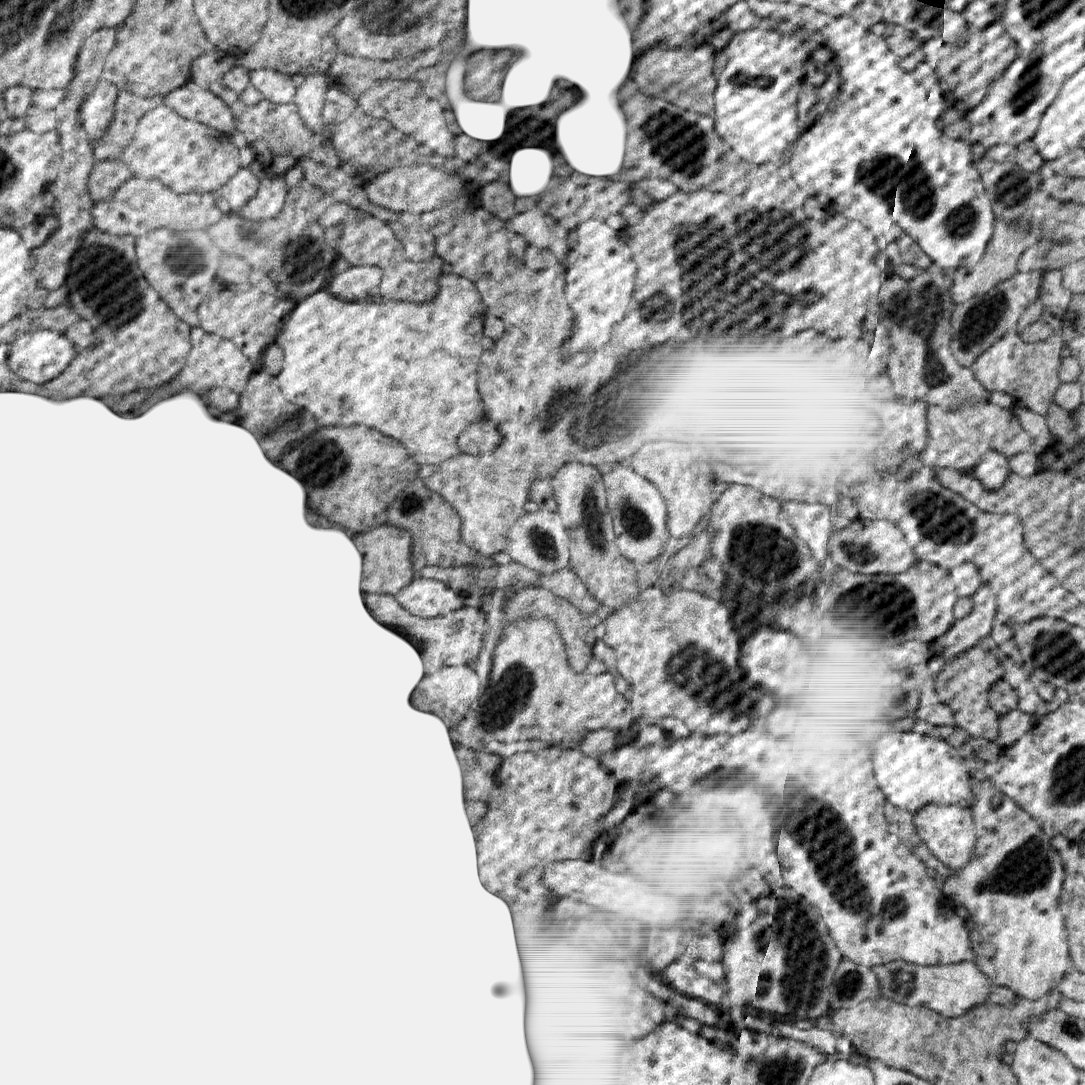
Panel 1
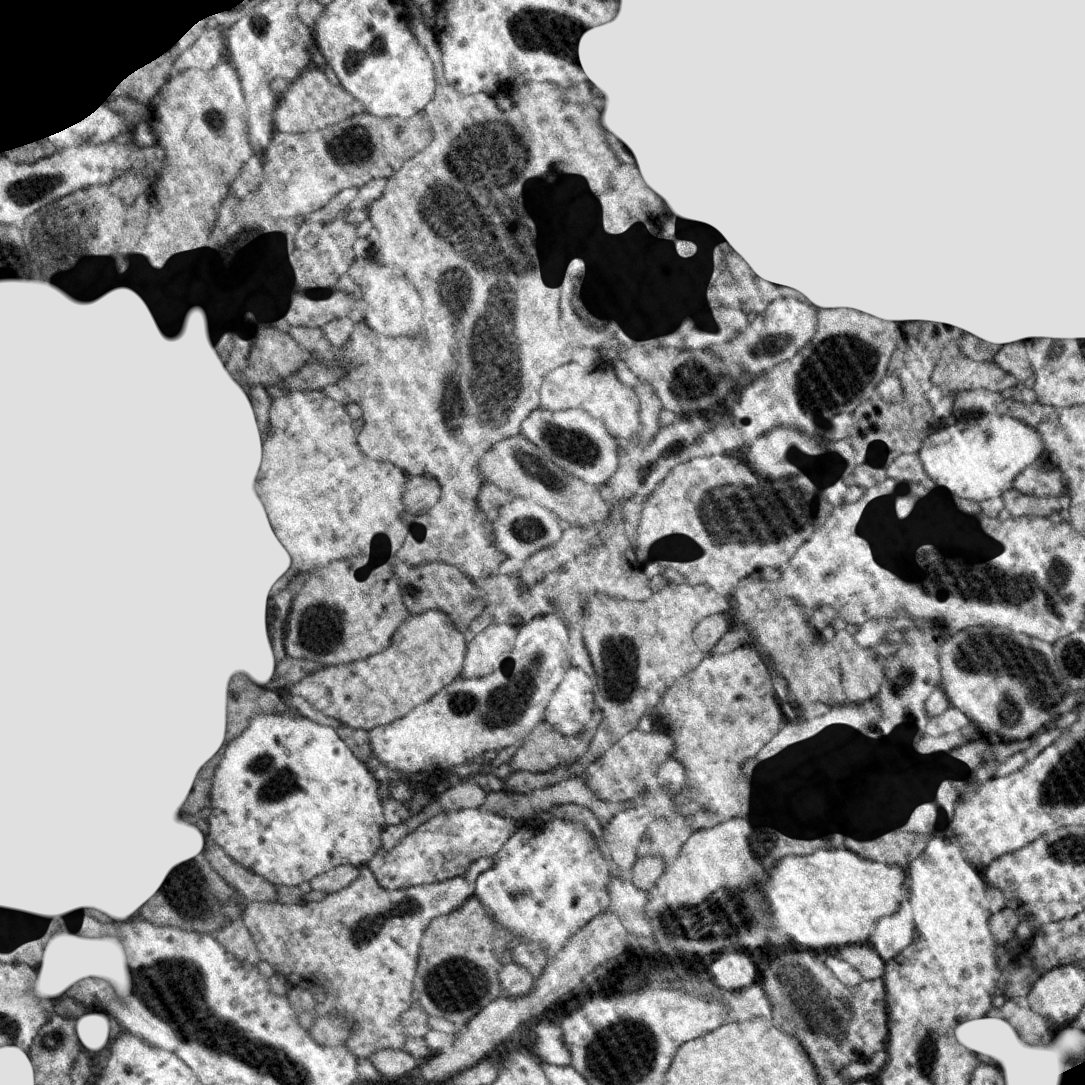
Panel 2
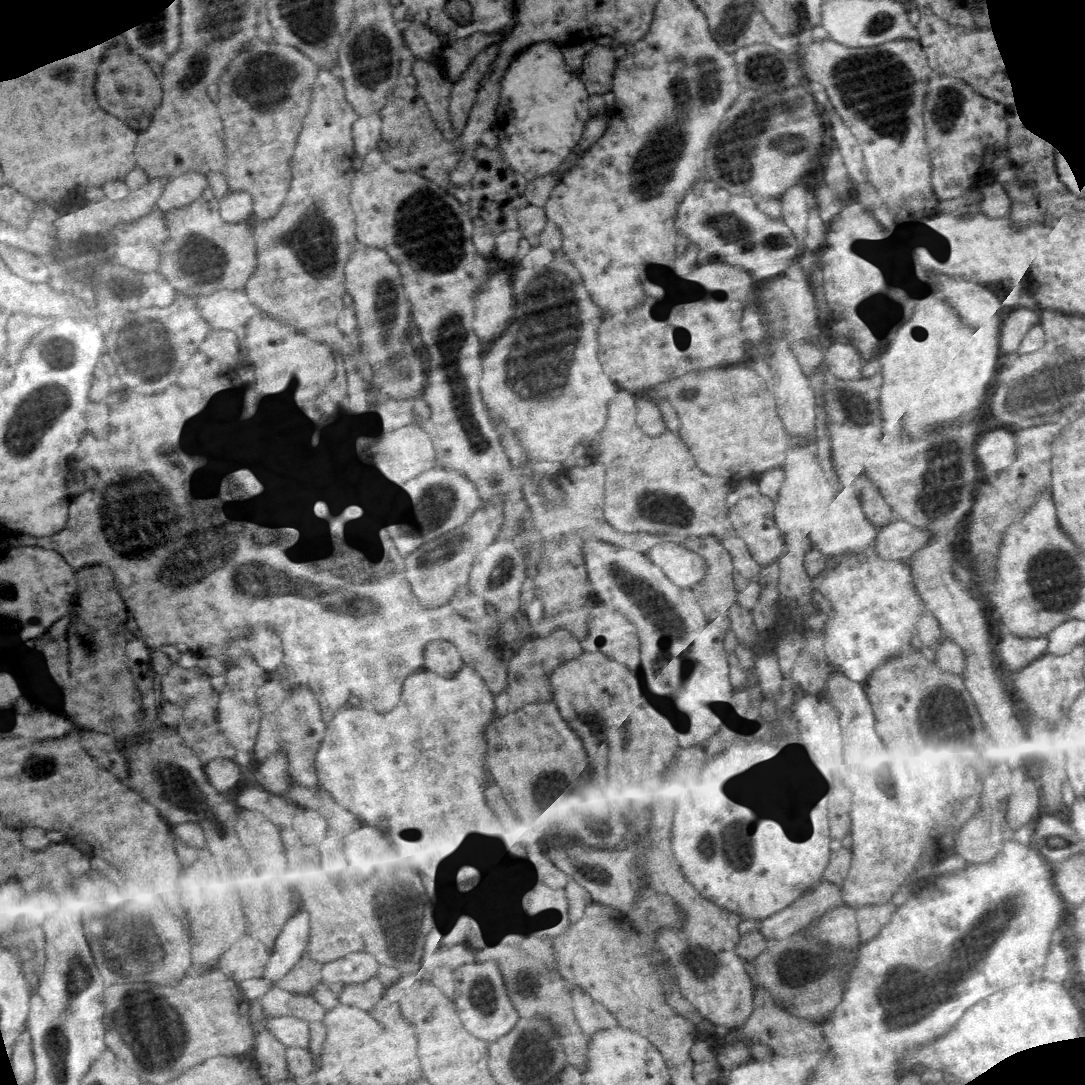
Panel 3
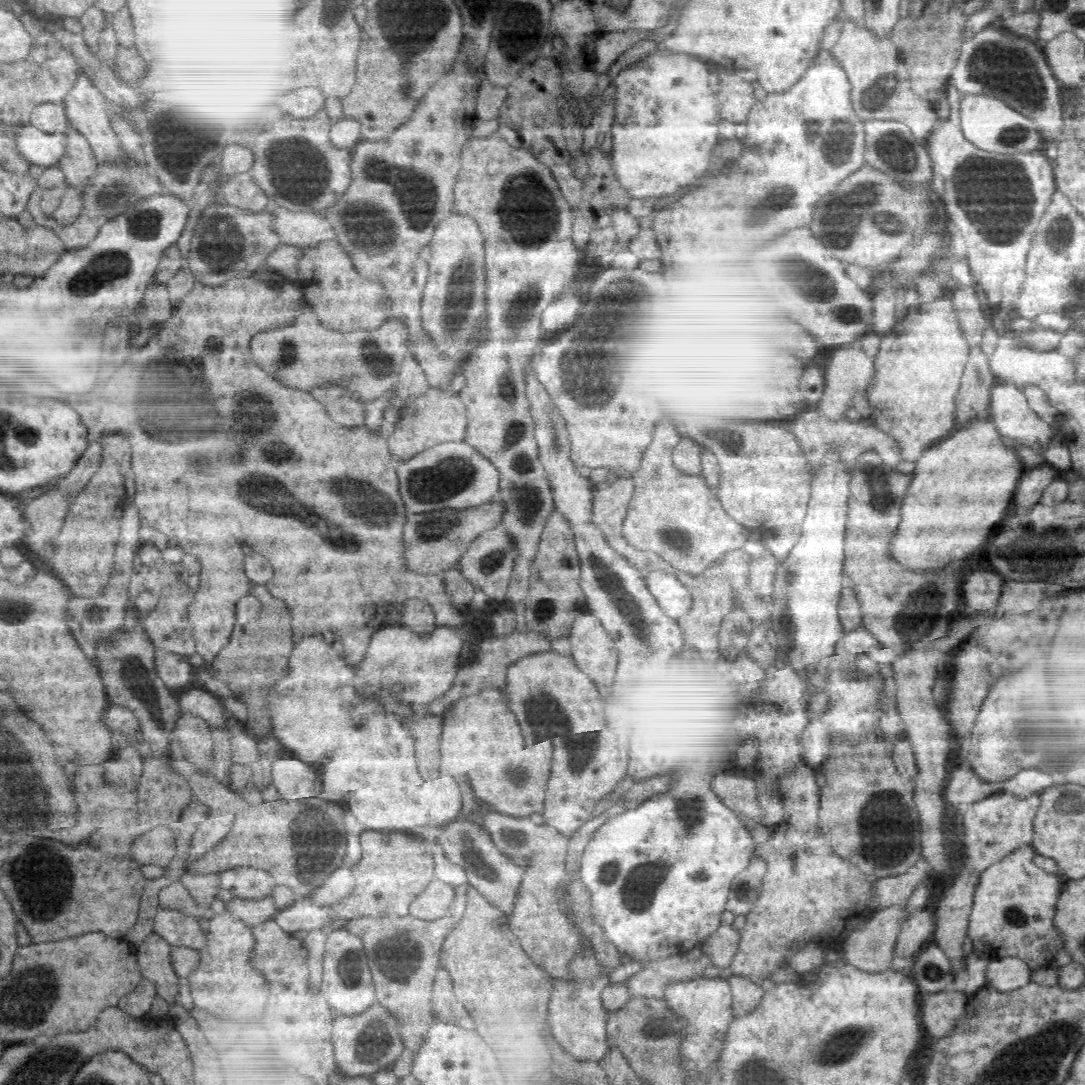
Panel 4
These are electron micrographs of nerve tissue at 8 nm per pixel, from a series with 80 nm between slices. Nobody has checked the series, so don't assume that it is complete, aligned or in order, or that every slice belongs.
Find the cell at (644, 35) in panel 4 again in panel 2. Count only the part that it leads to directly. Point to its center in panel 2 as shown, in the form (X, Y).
(1011, 358)

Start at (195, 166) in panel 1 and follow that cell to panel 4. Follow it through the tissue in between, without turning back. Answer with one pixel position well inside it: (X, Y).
(228, 984)

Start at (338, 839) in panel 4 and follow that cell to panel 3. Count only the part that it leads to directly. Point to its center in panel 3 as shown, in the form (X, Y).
(392, 917)

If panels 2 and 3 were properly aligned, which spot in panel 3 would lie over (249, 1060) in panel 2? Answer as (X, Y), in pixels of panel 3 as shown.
(994, 939)

